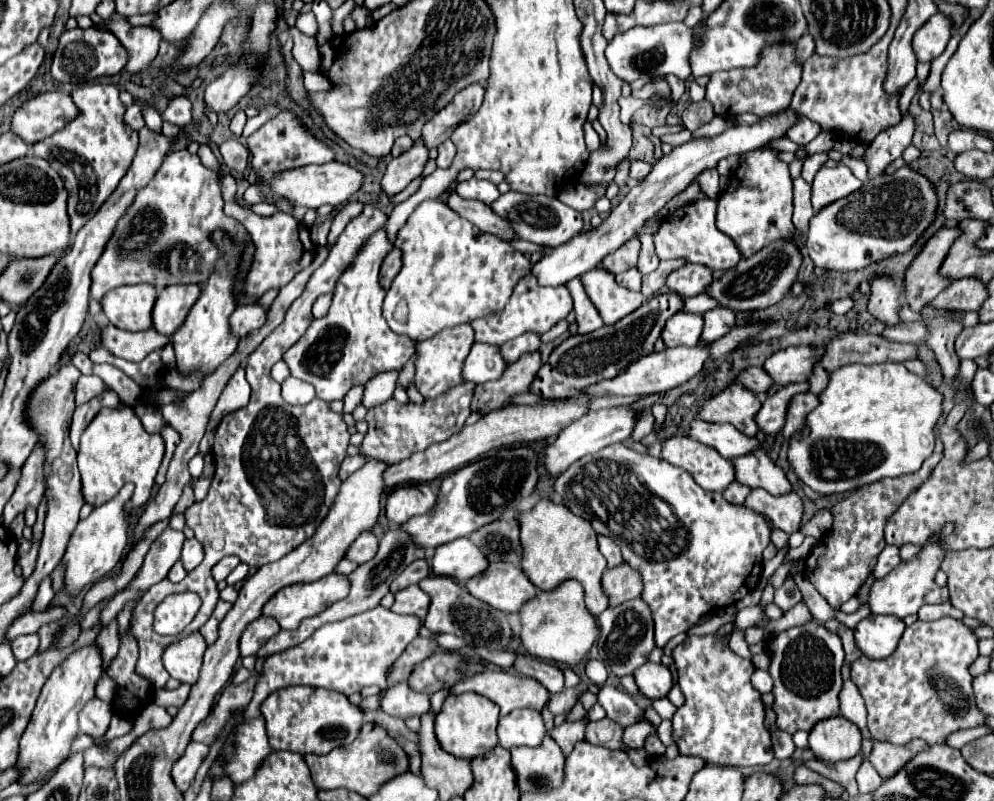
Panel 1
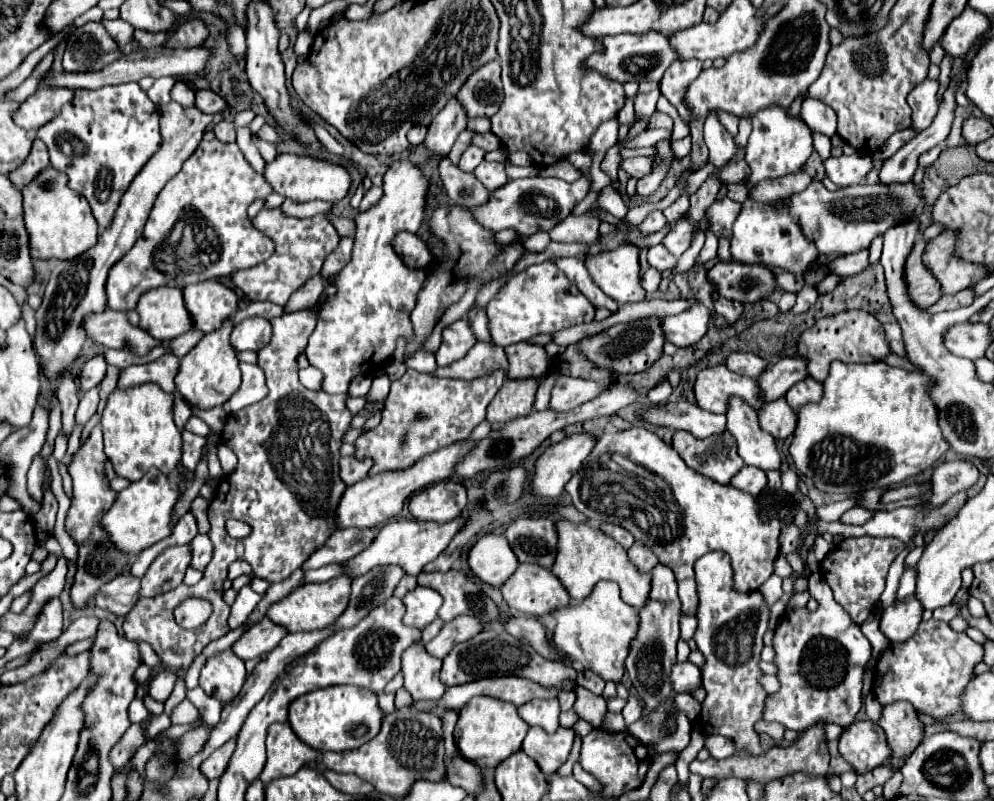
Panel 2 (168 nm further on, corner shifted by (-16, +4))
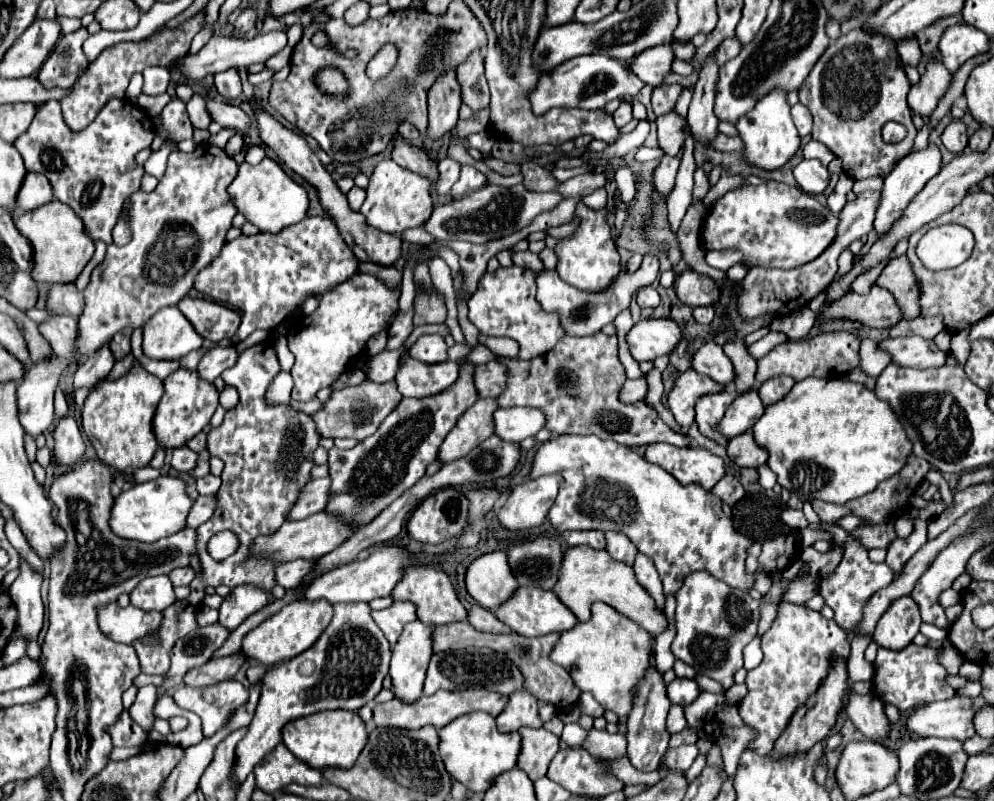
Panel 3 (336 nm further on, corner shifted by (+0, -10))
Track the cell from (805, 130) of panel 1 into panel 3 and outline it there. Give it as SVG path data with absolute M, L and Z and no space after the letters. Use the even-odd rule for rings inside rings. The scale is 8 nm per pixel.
M796 103L792 107L792 119L794 119L794 125L796 125L796 129L798 129L798 133L802 137L810 135L810 131L812 131L812 115L802 103Z

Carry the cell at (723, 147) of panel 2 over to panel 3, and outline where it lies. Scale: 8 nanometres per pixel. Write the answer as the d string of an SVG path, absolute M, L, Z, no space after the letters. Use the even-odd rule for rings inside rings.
M710 55L706 59L706 63L700 69L700 77L698 83L694 85L694 97L688 109L688 125L692 127L692 135L696 141L700 141L702 145L708 145L708 139L712 139L718 133L718 119L714 115L714 97L716 97L716 83L718 83L718 63L714 59L714 55Z

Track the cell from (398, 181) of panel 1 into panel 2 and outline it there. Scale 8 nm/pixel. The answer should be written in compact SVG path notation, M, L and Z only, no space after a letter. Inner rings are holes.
M448 101L446 109L442 109L430 123L428 135L426 135L426 149L436 157L446 157L458 139L458 135L466 129L464 109L460 109L458 101Z

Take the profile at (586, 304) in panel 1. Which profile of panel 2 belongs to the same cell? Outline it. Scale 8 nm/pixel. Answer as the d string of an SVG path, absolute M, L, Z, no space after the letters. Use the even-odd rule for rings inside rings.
M566 257L566 259L556 259L554 263L556 263L556 265L566 273L566 277L588 297L588 301L590 301L596 309L604 307L604 309L608 309L608 311L612 311L612 313L618 311L618 303L612 301L608 295L604 295L602 289L590 279L588 269L584 267L584 261L582 261L582 259L578 259L578 257Z

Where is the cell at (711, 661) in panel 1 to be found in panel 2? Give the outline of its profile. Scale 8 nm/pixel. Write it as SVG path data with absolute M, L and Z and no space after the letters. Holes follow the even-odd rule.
M714 551L696 561L696 583L698 583L698 629L694 633L694 641L698 651L704 655L706 663L700 667L702 671L702 687L706 689L706 699L700 709L700 725L706 735L722 735L730 739L736 747L736 753L746 751L750 757L760 757L766 751L762 749L760 735L754 725L764 717L764 705L768 693L760 685L760 677L764 675L760 669L760 651L762 651L762 635L768 629L768 609L764 607L762 593L736 593L732 591L732 567L730 557L726 553Z

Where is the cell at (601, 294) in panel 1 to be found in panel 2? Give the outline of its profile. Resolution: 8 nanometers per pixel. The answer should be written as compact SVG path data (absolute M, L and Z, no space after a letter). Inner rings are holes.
M628 243L620 249L590 257L584 265L592 281L618 305L646 299L646 291L640 285L640 265L636 245Z

